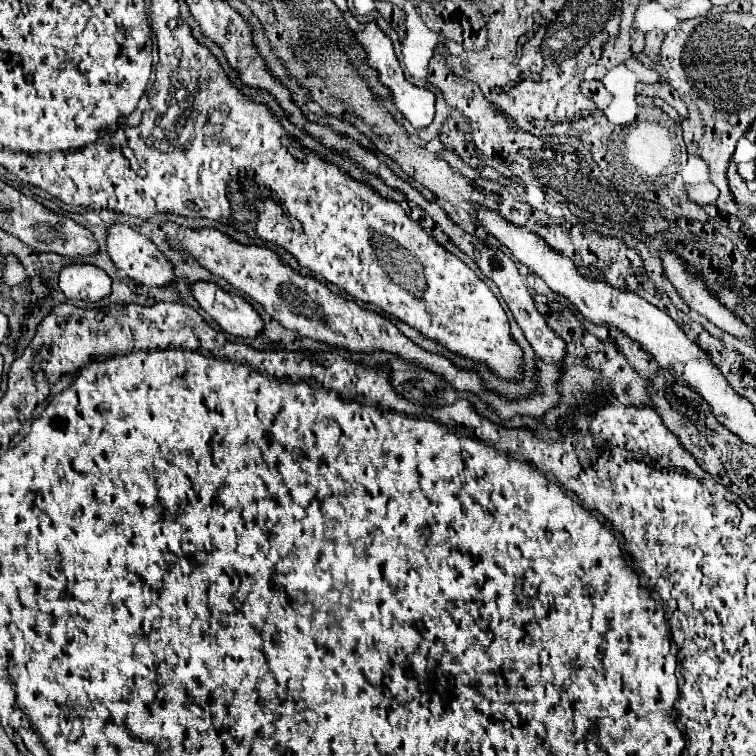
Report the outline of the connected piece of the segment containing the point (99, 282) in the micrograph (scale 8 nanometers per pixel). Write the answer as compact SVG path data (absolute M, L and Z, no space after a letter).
M69 264L59 274L59 286L69 300L97 302L111 292L111 278L93 264Z

